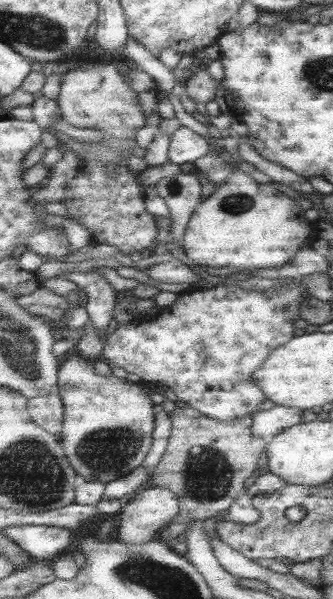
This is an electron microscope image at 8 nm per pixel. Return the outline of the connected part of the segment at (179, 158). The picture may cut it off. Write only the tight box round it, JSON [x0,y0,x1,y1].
[167,127,211,164]

